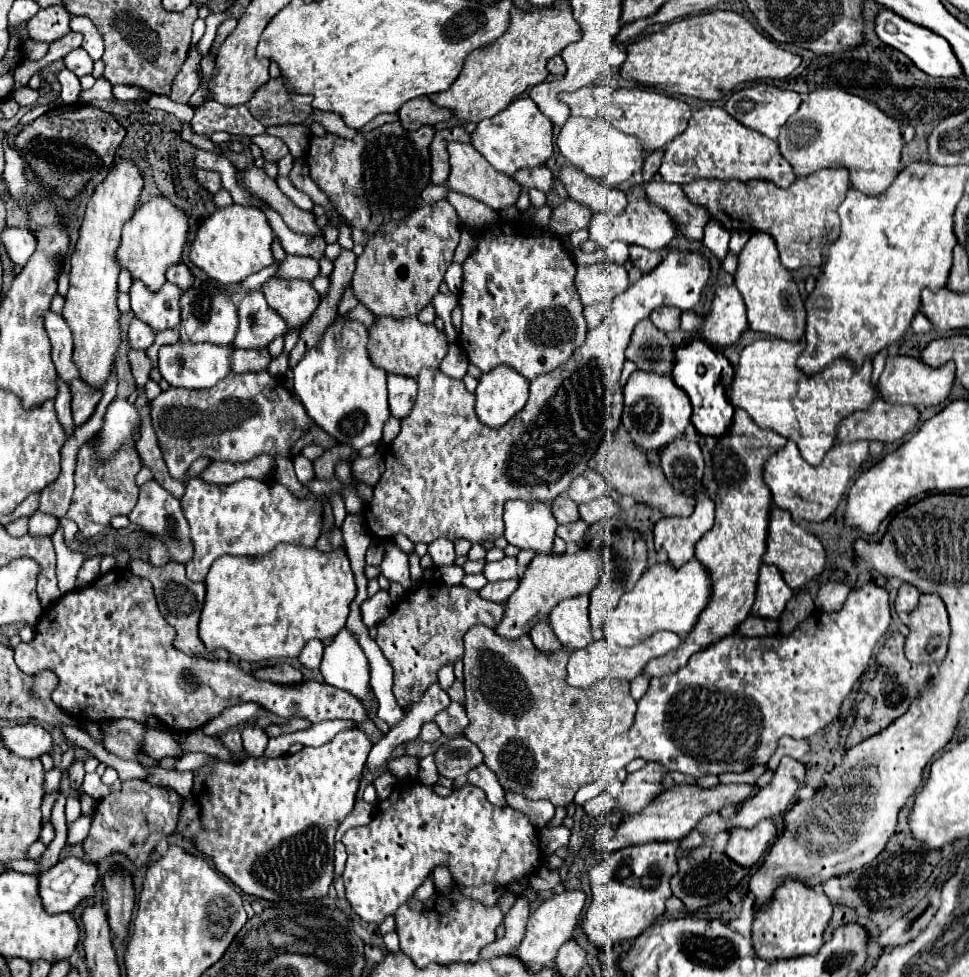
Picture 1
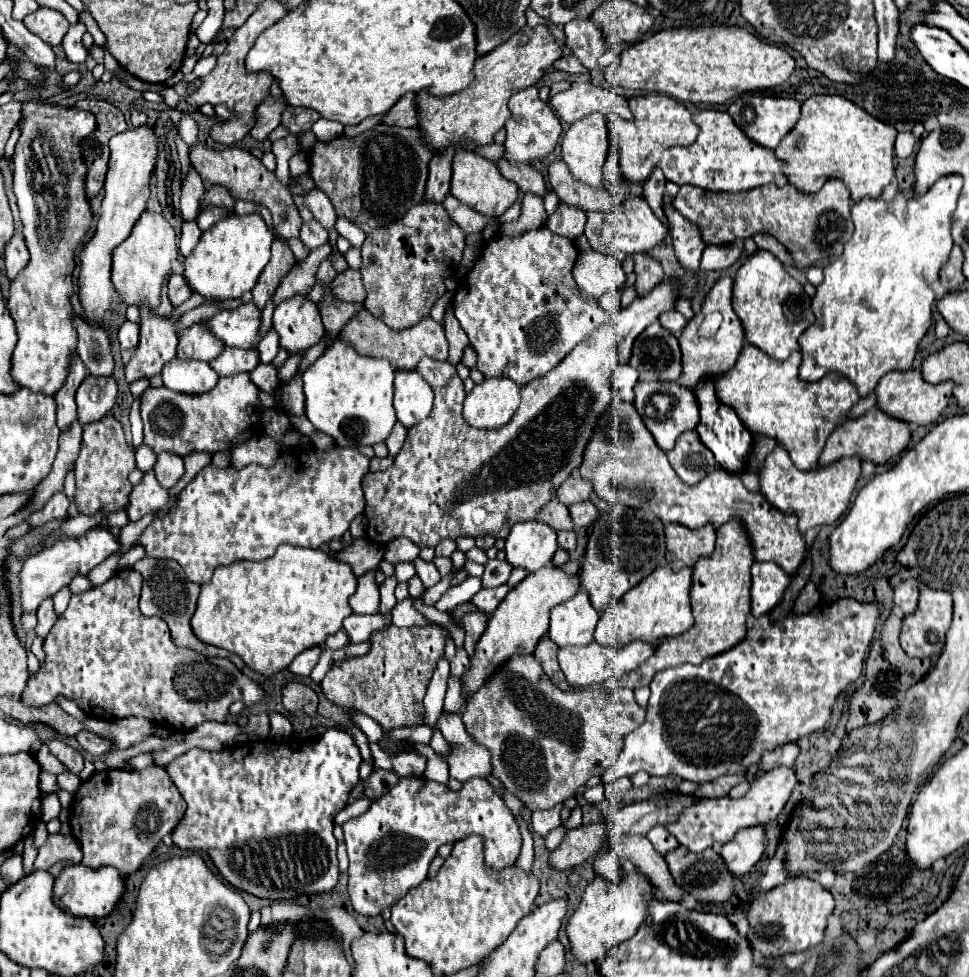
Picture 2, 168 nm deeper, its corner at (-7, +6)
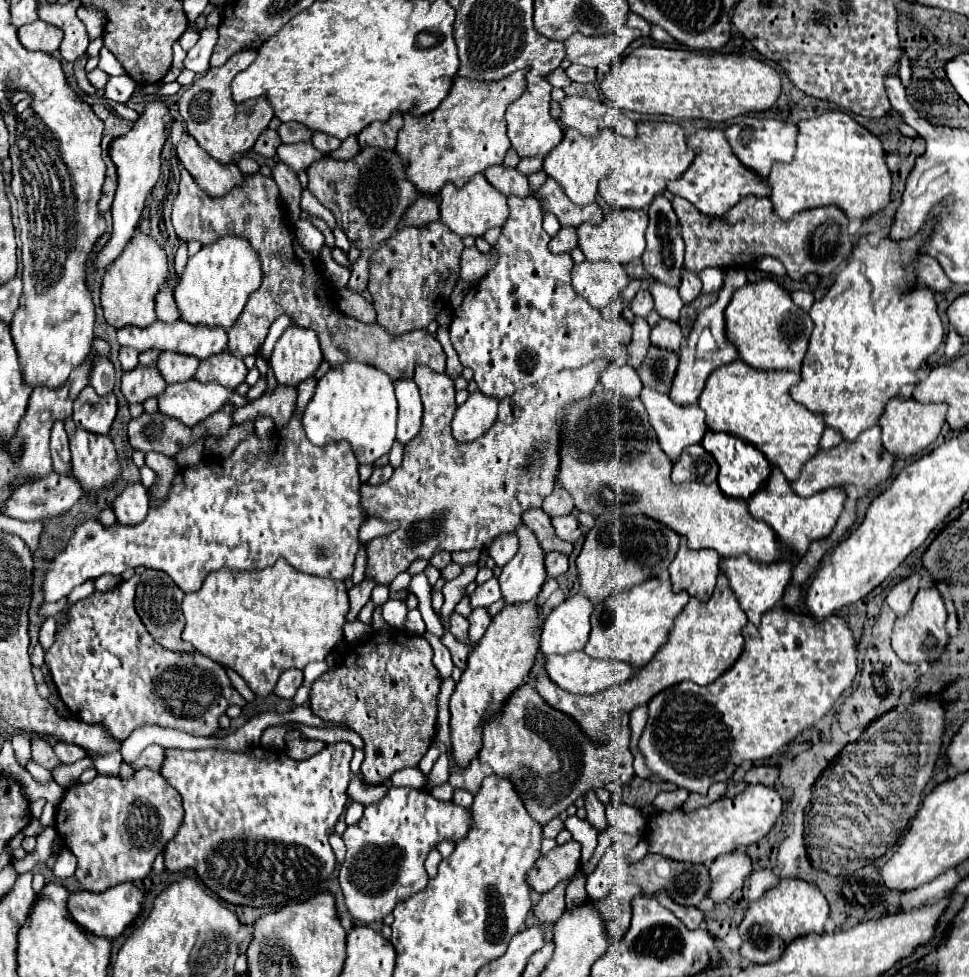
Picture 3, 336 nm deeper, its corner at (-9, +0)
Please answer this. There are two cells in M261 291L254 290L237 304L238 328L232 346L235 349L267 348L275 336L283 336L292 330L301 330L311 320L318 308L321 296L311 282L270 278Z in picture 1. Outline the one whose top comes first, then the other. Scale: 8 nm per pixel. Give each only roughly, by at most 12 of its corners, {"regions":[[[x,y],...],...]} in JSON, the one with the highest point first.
{"regions":[[[272,277],[261,291],[288,333],[311,320],[321,300],[311,282]],[[254,290],[237,304],[235,349],[267,348],[288,325]]]}

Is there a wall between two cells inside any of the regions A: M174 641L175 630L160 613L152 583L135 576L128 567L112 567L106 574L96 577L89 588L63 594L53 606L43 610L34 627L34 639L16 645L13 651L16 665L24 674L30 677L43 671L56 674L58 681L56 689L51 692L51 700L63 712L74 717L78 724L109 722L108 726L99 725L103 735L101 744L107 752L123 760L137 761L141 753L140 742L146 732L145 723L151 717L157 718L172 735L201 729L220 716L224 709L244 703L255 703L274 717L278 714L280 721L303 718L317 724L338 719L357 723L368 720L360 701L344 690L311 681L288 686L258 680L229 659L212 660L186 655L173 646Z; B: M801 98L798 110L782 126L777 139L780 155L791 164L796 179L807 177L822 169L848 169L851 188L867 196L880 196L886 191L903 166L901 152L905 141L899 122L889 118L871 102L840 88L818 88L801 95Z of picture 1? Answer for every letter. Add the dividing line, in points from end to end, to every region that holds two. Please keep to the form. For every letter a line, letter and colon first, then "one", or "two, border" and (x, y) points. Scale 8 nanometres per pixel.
A: two, border (109, 722), (119, 718), (128, 718), (144, 724)
B: one

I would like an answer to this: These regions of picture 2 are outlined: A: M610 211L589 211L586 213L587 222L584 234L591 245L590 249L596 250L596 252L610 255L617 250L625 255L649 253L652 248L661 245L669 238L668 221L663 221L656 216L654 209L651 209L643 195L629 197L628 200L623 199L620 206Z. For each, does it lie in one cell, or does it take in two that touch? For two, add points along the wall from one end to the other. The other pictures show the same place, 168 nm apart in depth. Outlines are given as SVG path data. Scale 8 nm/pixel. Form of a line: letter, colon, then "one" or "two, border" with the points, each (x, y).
A: one

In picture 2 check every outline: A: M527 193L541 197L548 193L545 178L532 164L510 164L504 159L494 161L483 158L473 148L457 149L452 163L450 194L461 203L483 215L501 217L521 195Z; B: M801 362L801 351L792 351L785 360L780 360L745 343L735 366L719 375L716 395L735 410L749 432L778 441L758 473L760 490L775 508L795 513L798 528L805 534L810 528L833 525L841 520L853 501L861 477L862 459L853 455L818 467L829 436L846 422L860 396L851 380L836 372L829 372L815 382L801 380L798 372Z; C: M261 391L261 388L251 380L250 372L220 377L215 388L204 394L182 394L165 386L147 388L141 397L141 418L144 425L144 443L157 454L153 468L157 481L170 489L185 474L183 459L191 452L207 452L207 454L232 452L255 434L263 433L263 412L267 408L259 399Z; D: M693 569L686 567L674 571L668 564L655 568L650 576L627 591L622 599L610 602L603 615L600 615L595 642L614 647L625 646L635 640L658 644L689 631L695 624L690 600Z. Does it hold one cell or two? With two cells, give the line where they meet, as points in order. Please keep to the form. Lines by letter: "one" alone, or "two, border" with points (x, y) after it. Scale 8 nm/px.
A: two, border (496, 161), (496, 166), (500, 172), (518, 188), (521, 194)
B: two, border (778, 444), (780, 443), (788, 451), (790, 459), (800, 469), (806, 470), (817, 467)
C: two, border (157, 455), (162, 451), (166, 451), (180, 455), (183, 458)
D: one

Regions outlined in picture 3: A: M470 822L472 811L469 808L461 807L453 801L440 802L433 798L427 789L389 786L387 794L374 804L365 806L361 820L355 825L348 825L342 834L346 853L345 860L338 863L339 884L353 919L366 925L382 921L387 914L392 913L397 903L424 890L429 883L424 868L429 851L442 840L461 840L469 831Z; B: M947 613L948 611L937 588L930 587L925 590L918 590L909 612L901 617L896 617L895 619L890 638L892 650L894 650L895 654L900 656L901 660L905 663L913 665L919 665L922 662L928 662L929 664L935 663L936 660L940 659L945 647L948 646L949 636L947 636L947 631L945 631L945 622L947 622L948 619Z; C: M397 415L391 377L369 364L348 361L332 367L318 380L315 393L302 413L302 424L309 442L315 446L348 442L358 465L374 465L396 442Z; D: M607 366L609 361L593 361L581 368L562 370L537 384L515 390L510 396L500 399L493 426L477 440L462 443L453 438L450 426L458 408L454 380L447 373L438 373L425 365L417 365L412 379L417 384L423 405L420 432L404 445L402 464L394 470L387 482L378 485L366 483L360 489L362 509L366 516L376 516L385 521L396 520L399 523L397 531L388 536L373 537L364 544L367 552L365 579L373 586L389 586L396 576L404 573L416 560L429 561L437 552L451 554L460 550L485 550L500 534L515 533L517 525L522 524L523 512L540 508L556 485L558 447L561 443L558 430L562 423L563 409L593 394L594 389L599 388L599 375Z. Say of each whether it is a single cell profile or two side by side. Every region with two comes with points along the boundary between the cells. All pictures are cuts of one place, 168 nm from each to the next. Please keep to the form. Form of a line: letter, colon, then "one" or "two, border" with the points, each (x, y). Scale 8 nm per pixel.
A: one
B: one
C: one
D: one

